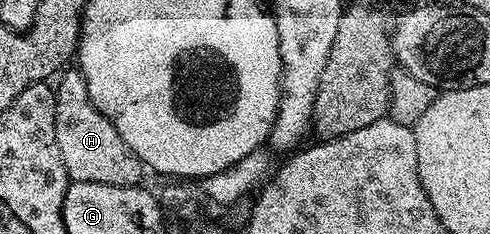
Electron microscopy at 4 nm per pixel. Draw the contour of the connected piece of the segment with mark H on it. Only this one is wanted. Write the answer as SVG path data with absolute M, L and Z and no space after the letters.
M66 69L56 83L56 145L60 145L60 157L64 157L64 169L73 182L96 181L96 185L120 185L137 187L143 182L144 165L124 145L124 137L116 133L116 125L100 113L90 100L88 85L82 72Z

